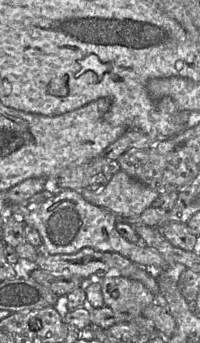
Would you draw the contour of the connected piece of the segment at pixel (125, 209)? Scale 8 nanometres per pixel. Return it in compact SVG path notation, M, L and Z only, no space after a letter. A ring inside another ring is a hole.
M123 170L114 174L99 192L87 188L77 191L80 191L88 202L110 210L120 219L140 215L160 195Z

